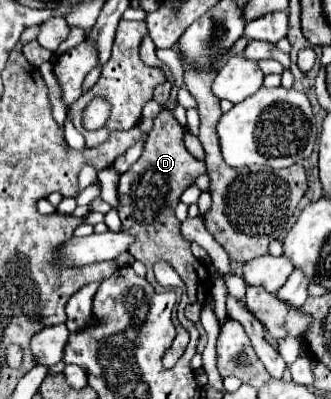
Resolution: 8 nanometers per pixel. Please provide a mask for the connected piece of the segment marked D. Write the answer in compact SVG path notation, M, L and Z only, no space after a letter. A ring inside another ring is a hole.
M162 110L154 119L153 138L145 140L141 158L125 174L121 174L119 216L123 222L123 230L137 238L135 246L131 246L129 250L135 260L143 262L147 268L153 268L157 260L165 260L183 278L189 294L189 306L185 308L185 316L197 324L201 308L205 306L211 292L211 276L207 268L191 254L191 244L181 234L181 222L175 218L175 202L179 202L181 192L207 170L205 162L195 160L187 152L183 138L183 126L173 118L170 111Z

